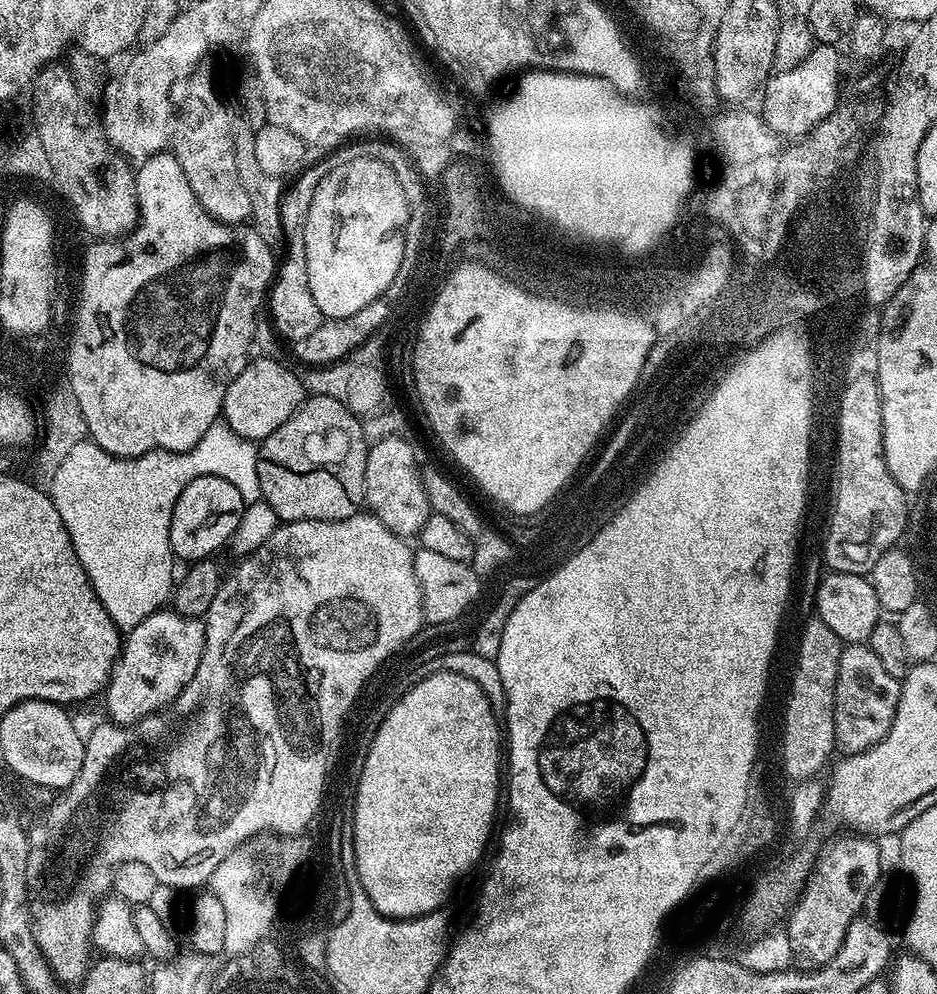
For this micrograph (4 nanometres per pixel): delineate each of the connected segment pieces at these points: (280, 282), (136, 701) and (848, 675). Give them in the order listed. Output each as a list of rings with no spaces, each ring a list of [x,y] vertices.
[[[316,164],[305,167],[291,181],[290,187],[280,197],[280,213],[284,227],[284,244],[288,248],[288,257],[282,260],[278,271],[270,285],[270,295],[266,300],[266,308],[272,311],[272,320],[276,328],[289,342],[306,338],[306,334],[314,334],[322,319],[318,306],[310,294],[310,278],[306,270],[306,218],[310,210],[310,202],[314,198],[314,190],[326,178],[330,171],[329,165]]]
[[[161,610],[147,616],[137,628],[123,637],[120,657],[116,659],[112,677],[108,679],[108,687],[102,696],[102,701],[108,707],[107,719],[113,724],[136,724],[167,709],[178,698],[178,694],[182,694],[190,678],[194,678],[194,670],[198,670],[198,662],[202,662],[203,653],[203,619],[183,616],[173,610]]]
[[[867,643],[844,644],[838,658],[838,678],[836,679],[836,701],[834,702],[834,734],[836,748],[844,754],[864,752],[873,748],[878,741],[886,738],[890,726],[898,710],[901,681],[896,680],[882,666],[882,662],[874,655],[874,650],[868,648]]]

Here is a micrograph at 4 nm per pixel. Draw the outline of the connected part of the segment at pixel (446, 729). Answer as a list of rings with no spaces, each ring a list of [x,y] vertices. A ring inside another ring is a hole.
[[[440,671],[418,681],[396,704],[385,714],[380,729],[372,745],[369,746],[361,768],[360,779],[356,783],[354,811],[350,819],[353,822],[354,855],[356,855],[356,873],[370,902],[380,911],[380,915],[397,920],[411,920],[435,912],[440,904],[452,892],[452,887],[475,866],[480,855],[488,848],[488,839],[492,836],[492,823],[496,820],[496,799],[502,796],[502,728],[496,725],[497,713],[492,711],[486,694],[478,690],[478,682],[462,678],[462,674],[451,671]]]

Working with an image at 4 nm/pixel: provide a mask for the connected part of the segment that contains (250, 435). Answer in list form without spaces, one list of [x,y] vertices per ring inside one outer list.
[[[253,357],[243,368],[241,374],[238,374],[234,382],[227,387],[221,413],[225,424],[240,437],[259,442],[272,434],[278,426],[282,426],[283,422],[288,421],[305,399],[306,386],[301,377],[299,379],[290,369],[272,358]]]

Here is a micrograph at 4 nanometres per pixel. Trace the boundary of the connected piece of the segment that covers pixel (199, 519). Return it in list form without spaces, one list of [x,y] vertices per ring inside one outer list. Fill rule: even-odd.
[[[203,476],[194,478],[182,494],[178,494],[178,502],[174,502],[174,510],[168,527],[168,537],[172,547],[172,555],[177,561],[206,560],[215,557],[215,552],[235,537],[240,531],[240,519],[244,516],[246,505],[242,494],[226,482],[226,478]]]

